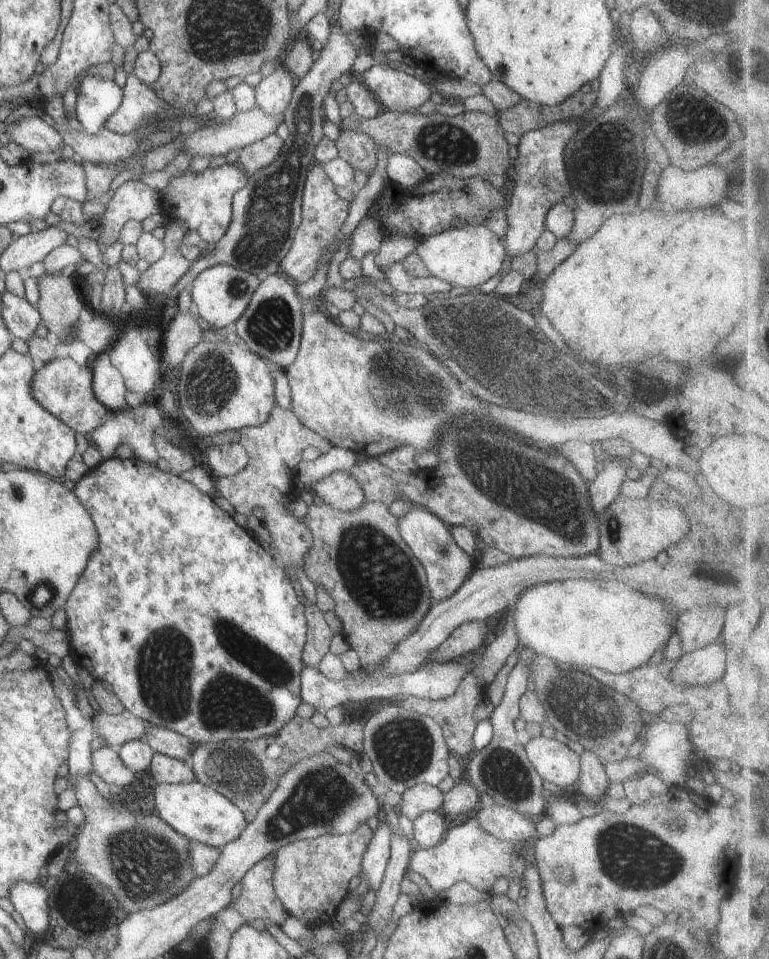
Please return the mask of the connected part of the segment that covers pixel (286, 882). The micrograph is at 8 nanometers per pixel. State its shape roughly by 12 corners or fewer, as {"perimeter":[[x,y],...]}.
{"perimeter":[[373,831],[298,840],[274,857],[272,884],[307,926],[341,928]]}

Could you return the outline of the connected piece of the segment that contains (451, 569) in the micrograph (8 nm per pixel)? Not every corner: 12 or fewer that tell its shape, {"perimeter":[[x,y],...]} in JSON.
{"perimeter":[[414,506],[398,528],[426,571],[432,600],[450,598],[472,557],[432,511]]}

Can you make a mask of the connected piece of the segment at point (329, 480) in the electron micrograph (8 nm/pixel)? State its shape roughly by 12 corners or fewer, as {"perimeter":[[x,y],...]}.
{"perimeter":[[346,470],[318,480],[311,492],[338,510],[366,503]]}

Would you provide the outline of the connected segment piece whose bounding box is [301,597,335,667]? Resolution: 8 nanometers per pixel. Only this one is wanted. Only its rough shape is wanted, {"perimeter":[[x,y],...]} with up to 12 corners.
{"perimeter":[[304,601],[306,644],[301,657],[316,667],[334,637],[325,614]]}

